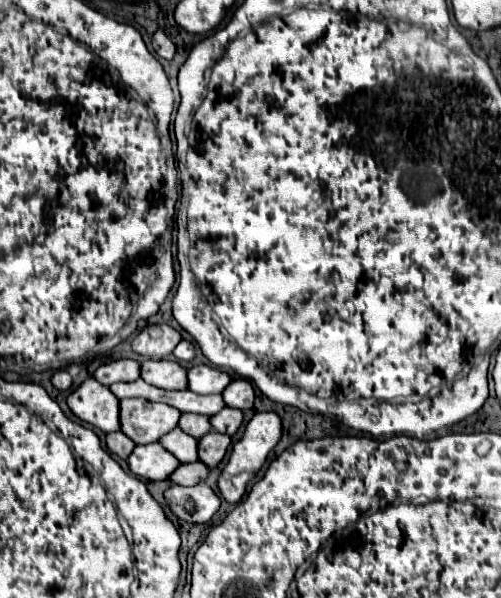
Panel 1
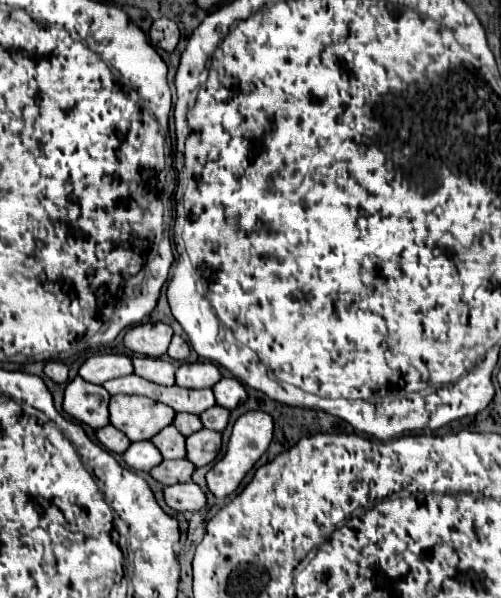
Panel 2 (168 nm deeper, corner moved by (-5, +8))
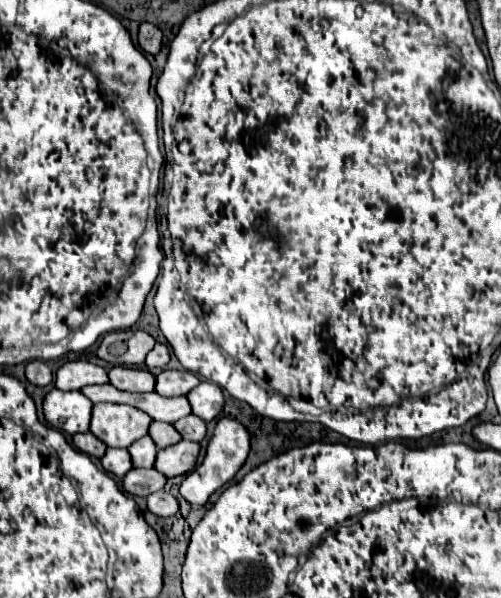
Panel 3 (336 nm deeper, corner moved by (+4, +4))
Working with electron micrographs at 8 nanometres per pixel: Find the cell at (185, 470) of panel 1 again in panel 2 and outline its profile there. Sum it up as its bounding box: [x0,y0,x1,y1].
[150,458,194,486]

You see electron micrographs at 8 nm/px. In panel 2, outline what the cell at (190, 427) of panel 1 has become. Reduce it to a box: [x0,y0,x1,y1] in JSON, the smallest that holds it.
[172,414,202,436]

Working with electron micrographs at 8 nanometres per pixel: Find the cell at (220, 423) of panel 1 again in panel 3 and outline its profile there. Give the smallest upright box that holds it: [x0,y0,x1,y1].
[175,414,207,442]

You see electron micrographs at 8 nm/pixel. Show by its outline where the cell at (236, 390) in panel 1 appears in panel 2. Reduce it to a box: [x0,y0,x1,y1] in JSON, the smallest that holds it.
[212,378,248,410]

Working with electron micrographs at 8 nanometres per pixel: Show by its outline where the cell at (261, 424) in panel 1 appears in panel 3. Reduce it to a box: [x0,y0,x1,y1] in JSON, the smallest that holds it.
[179,416,251,506]

